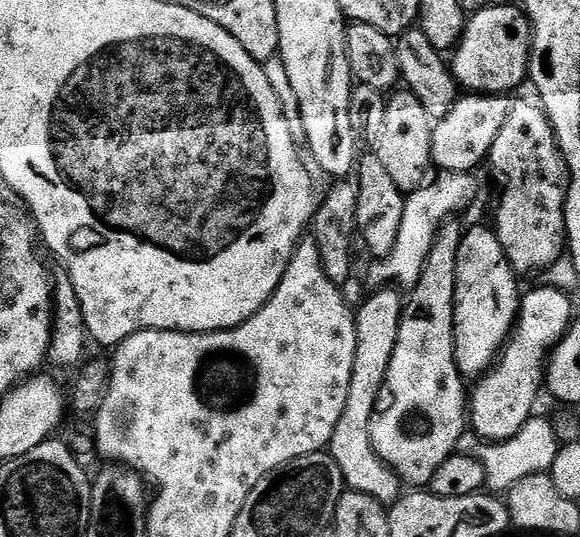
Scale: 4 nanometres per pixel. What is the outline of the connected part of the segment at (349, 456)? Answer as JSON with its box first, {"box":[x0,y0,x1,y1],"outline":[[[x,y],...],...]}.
{"box":[327,287,403,507],"outline":[[[393,287],[378,288],[376,291],[373,291],[375,293],[371,294],[362,303],[361,310],[359,308],[356,310],[357,346],[355,347],[355,367],[351,375],[351,391],[347,391],[347,407],[343,407],[343,415],[339,415],[339,424],[335,427],[335,435],[331,435],[327,446],[329,456],[335,459],[335,463],[339,463],[339,471],[343,471],[343,479],[346,486],[355,492],[369,495],[386,507],[392,505],[398,497],[402,496],[403,482],[398,479],[397,472],[390,465],[385,465],[383,459],[379,459],[379,455],[371,443],[371,423],[379,409],[377,400],[383,397],[383,390],[387,385],[391,355],[395,351],[395,343],[397,342],[399,327],[401,326],[403,297],[400,297],[396,291],[398,292]]]}

